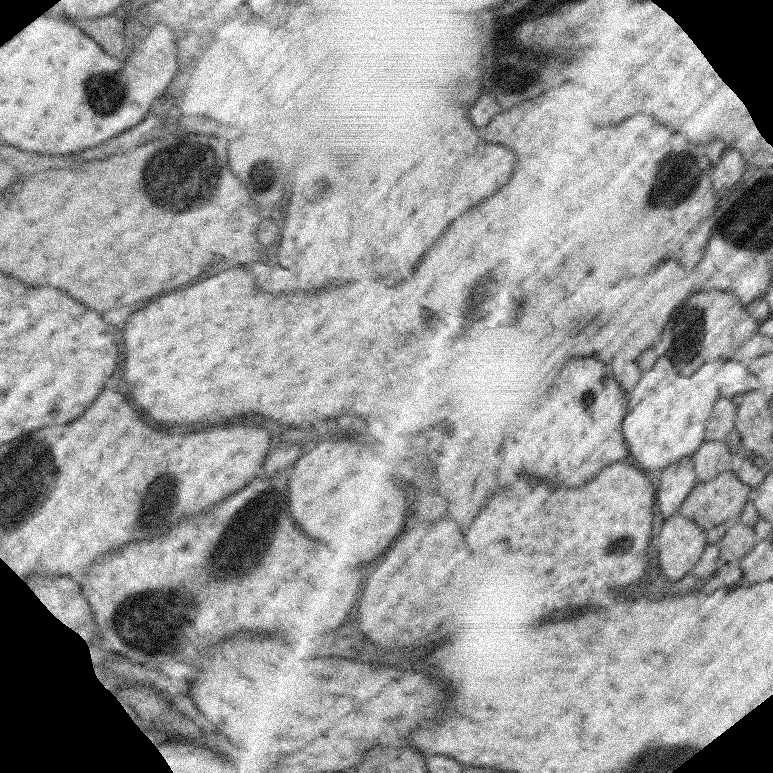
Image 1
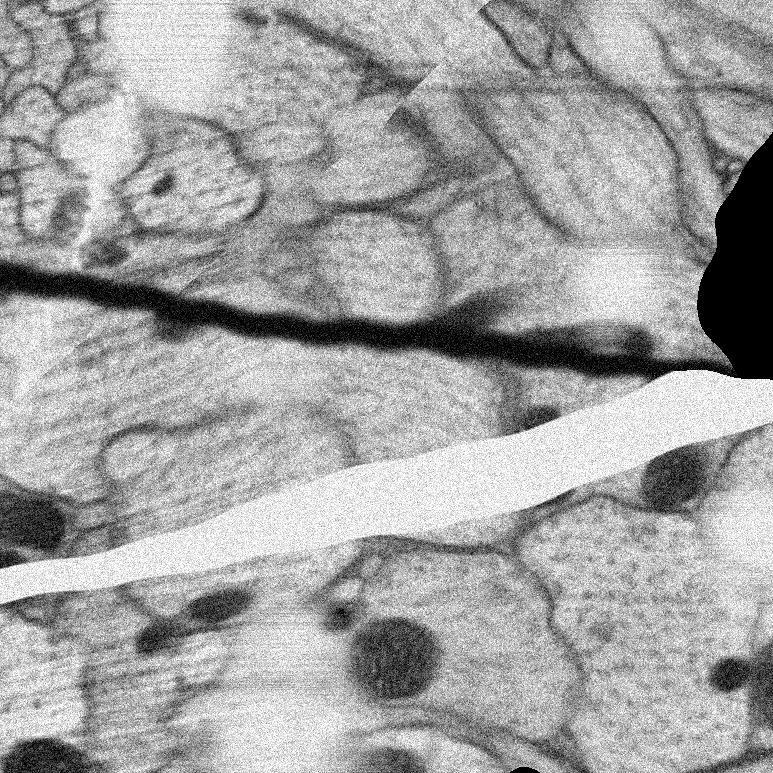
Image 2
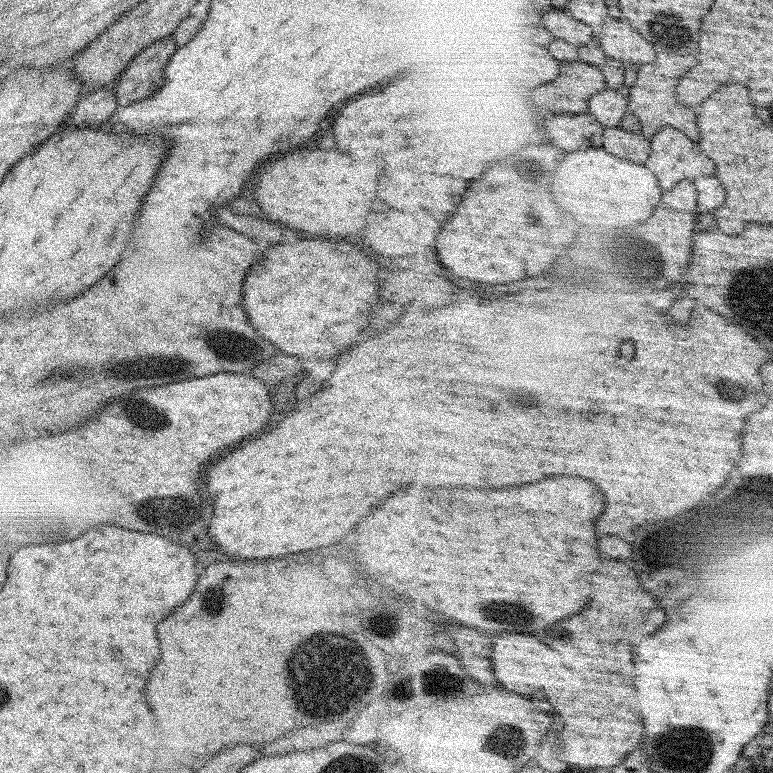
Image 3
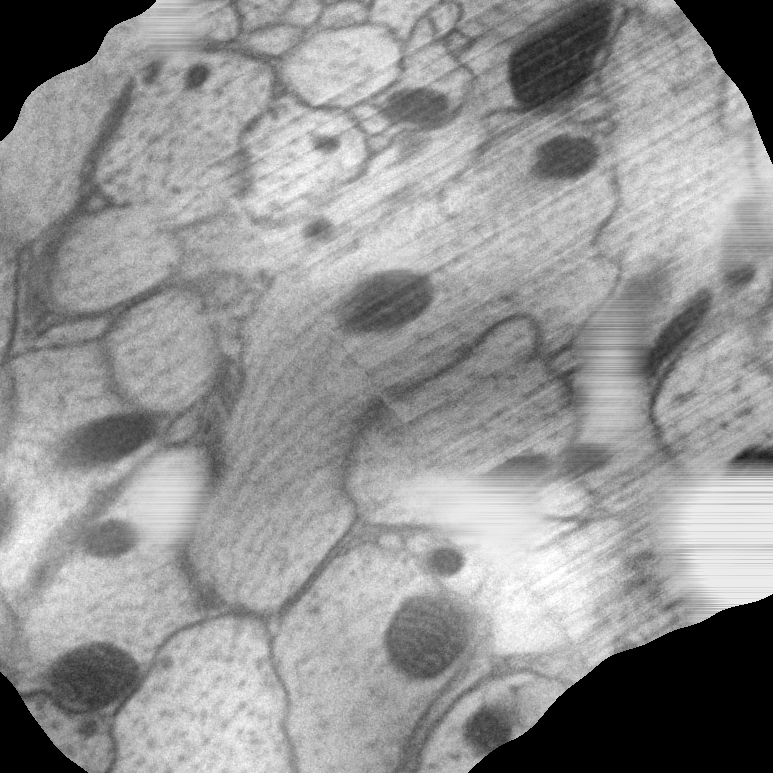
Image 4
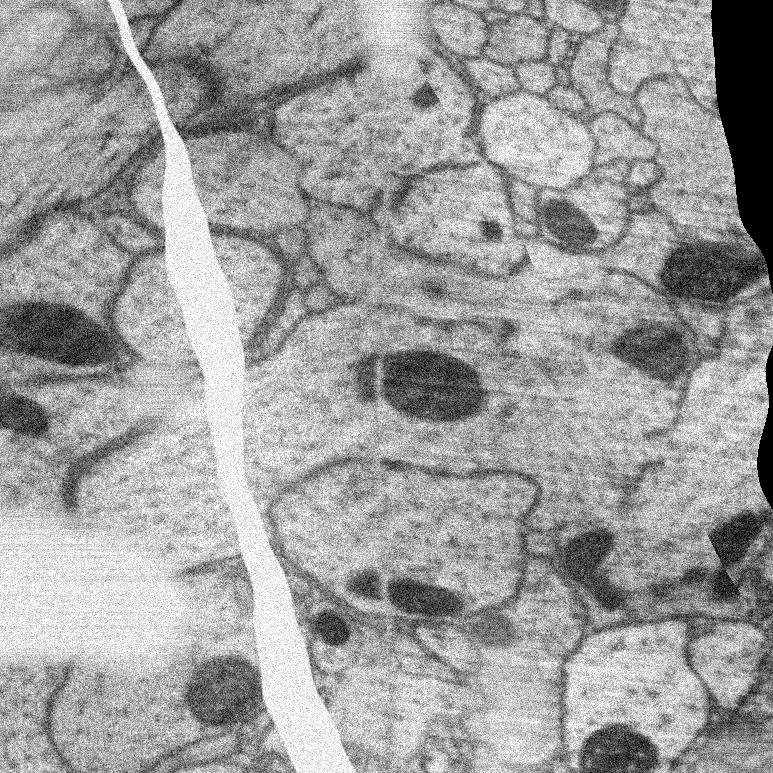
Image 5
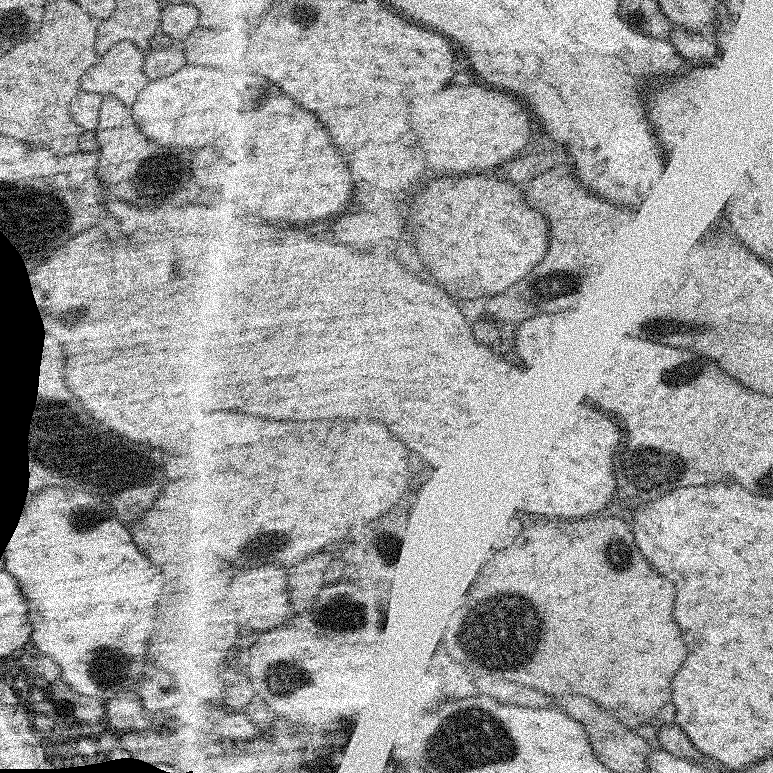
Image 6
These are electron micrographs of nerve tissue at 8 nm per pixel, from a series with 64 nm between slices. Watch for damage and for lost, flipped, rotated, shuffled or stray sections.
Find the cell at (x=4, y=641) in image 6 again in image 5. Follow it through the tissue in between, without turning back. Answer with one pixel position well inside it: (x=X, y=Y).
(x=731, y=657)

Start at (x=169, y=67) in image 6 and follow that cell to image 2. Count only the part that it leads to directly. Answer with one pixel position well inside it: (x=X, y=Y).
(x=73, y=93)

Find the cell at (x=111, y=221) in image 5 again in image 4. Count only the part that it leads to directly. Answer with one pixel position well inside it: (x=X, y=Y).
(x=65, y=334)

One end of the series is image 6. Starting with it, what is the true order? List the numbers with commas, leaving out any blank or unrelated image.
6, 3, 2, 4, 1, 5

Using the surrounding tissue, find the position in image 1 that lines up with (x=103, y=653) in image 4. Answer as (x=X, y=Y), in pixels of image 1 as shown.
(x=49, y=474)

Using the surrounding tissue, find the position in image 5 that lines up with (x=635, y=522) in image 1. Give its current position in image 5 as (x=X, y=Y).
(x=444, y=76)

